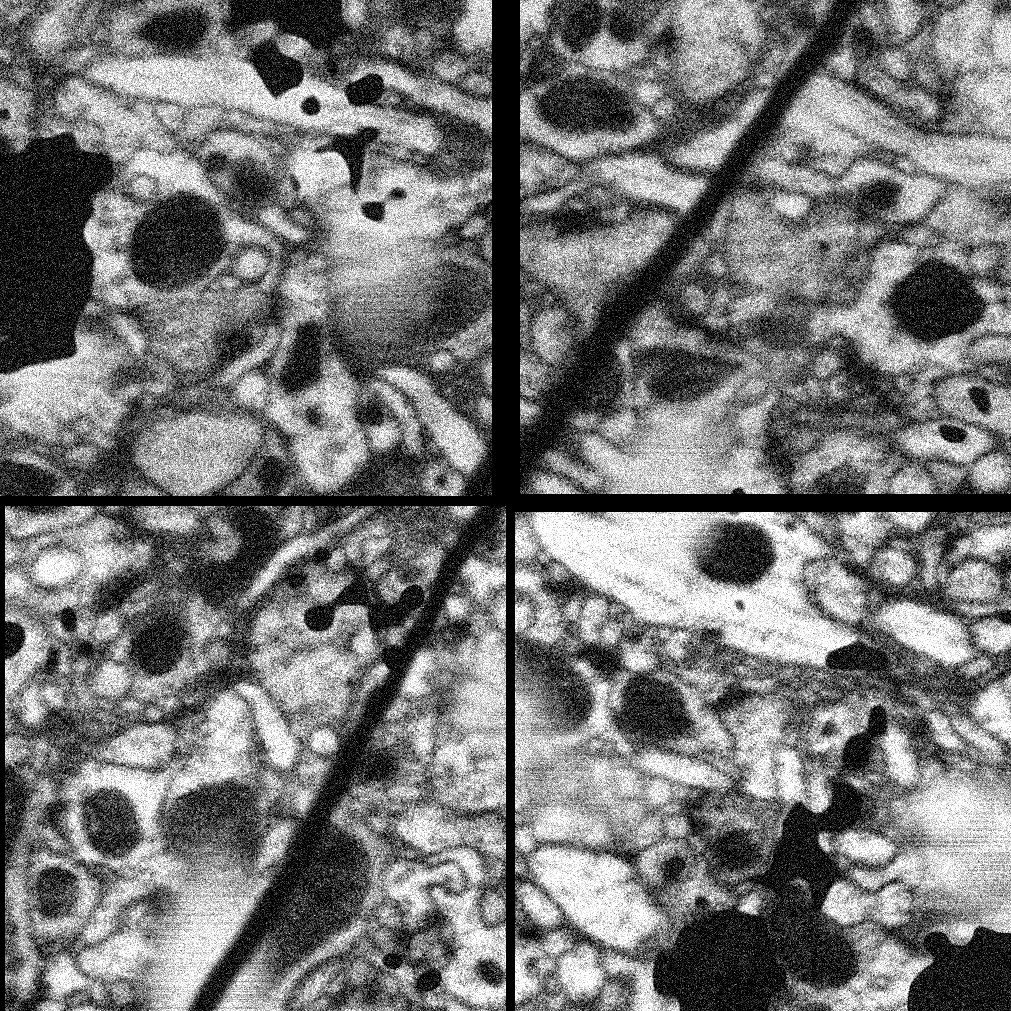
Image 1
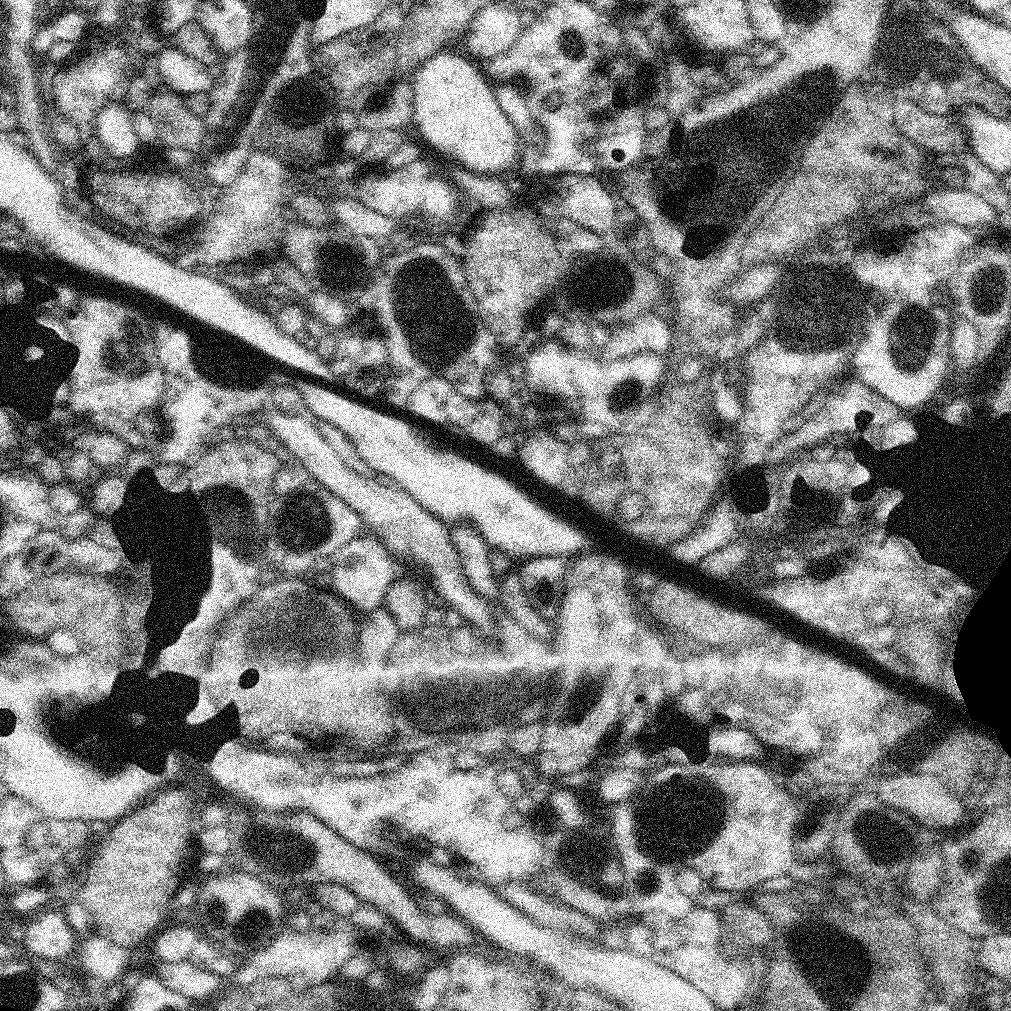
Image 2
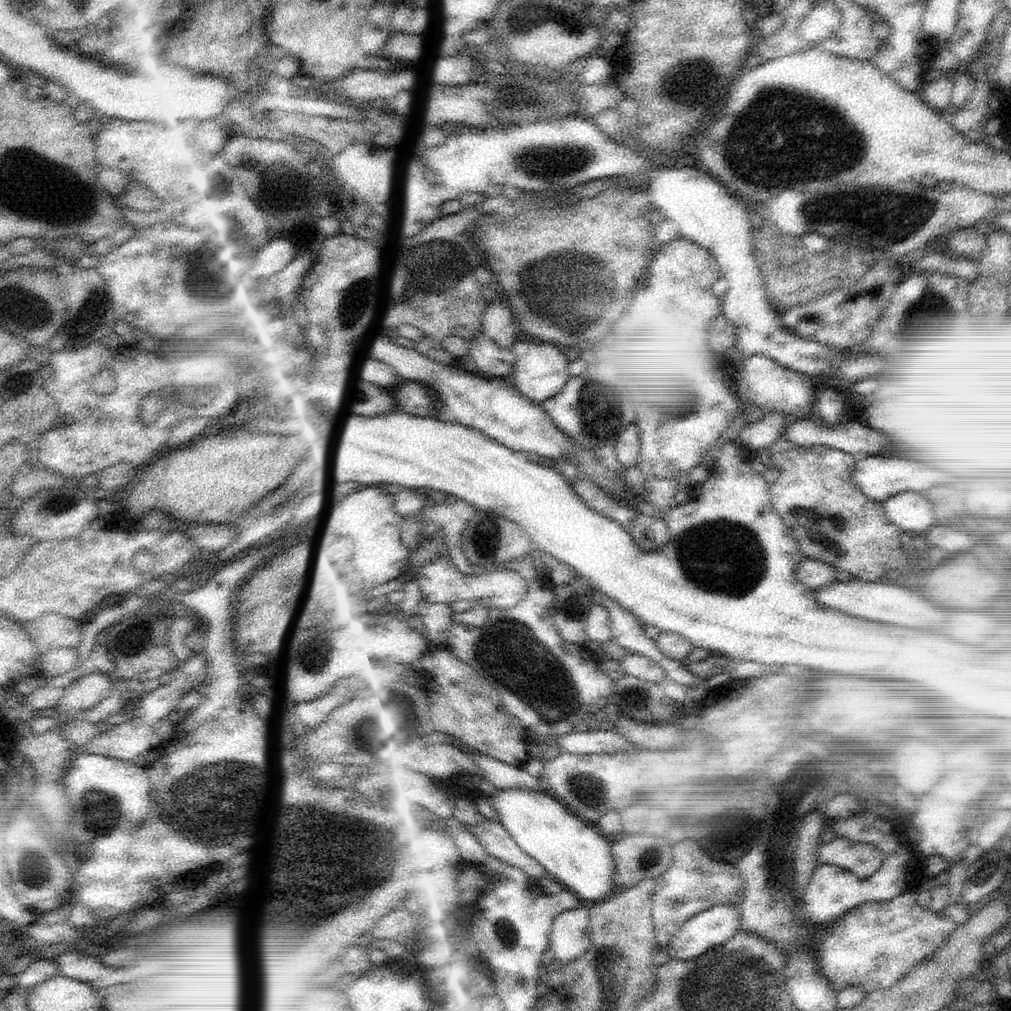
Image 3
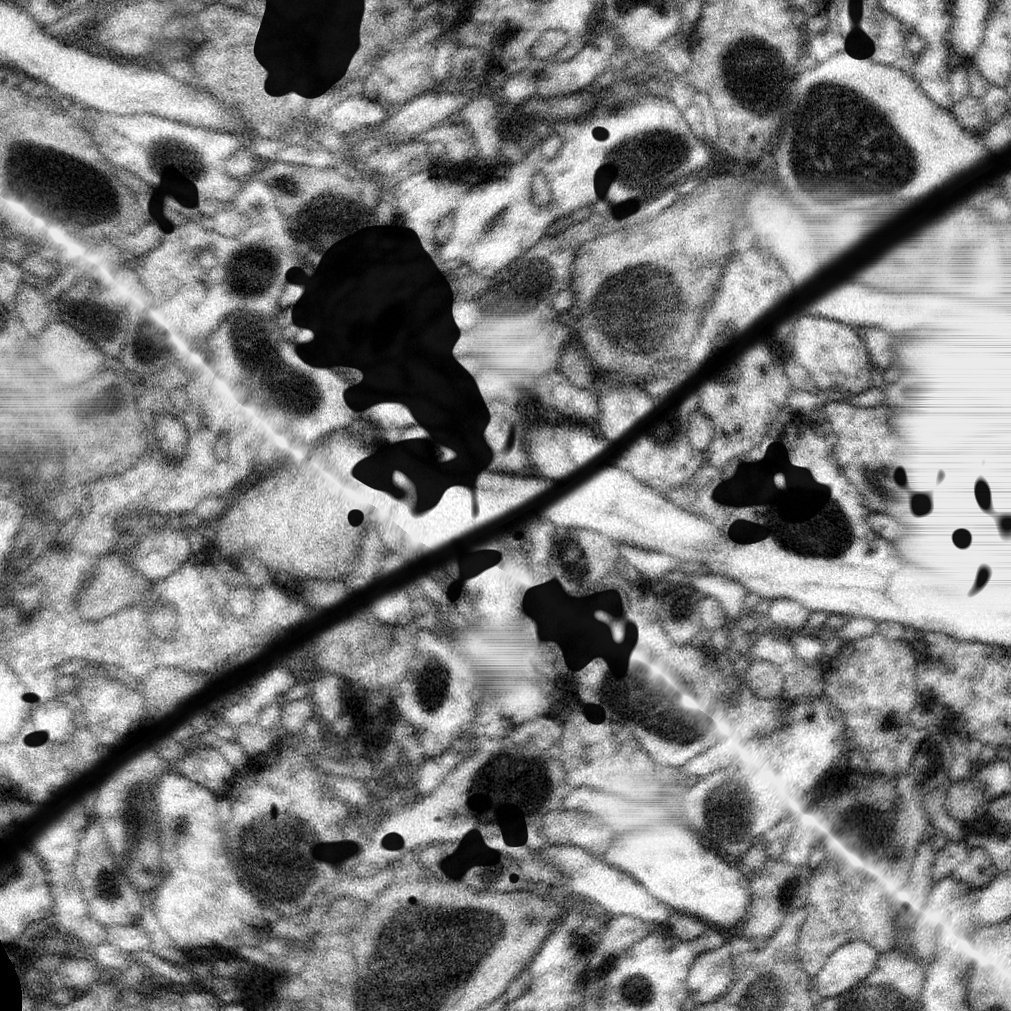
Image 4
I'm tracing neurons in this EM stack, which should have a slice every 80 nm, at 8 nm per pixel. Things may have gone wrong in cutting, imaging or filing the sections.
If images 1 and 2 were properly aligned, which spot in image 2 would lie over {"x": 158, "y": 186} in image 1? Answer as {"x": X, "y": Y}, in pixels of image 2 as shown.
{"x": 679, "y": 879}

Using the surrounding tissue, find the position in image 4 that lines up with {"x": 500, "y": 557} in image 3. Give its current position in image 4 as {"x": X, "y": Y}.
{"x": 590, "y": 572}

